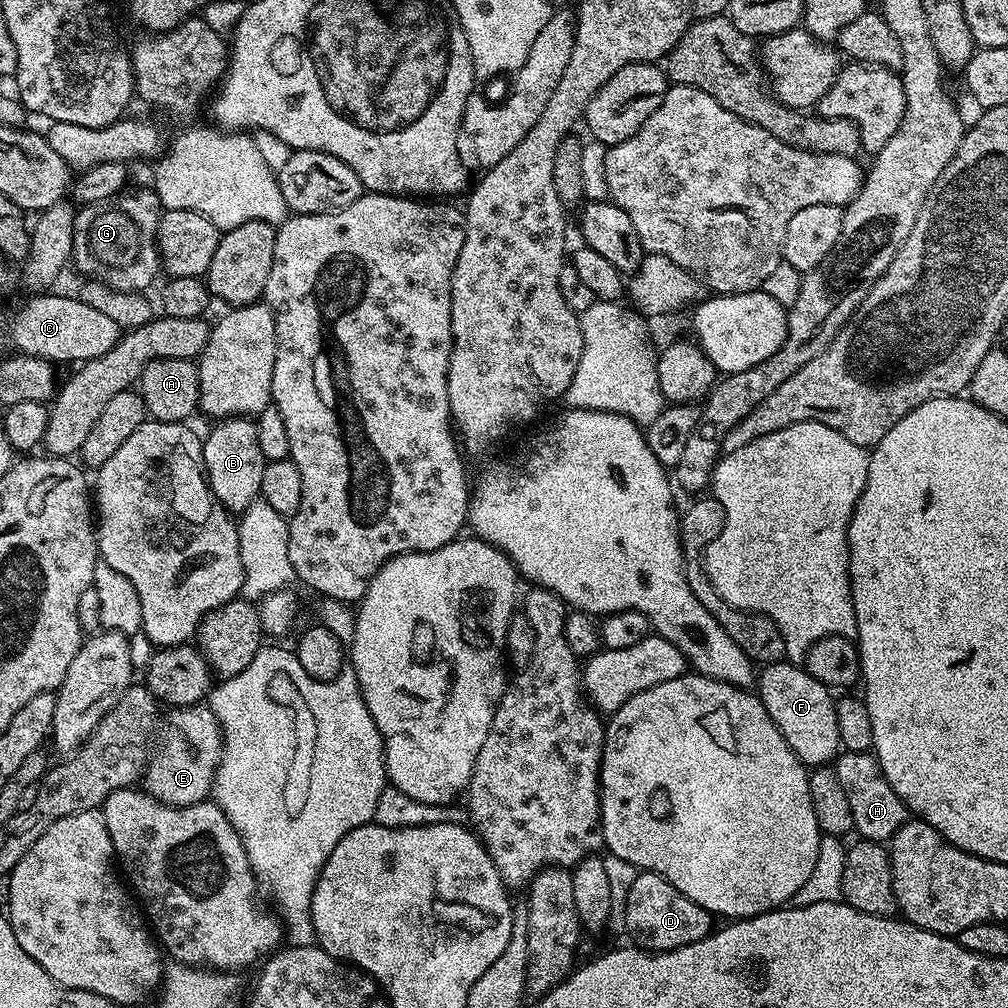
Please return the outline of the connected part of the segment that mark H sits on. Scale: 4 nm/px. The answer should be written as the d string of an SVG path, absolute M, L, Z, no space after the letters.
M841 751L834 761L838 774L838 782L842 782L842 790L846 790L846 799L850 801L852 826L863 839L877 842L891 841L897 832L909 819L910 813L902 798L890 786L880 769L875 755L871 751L849 752Z

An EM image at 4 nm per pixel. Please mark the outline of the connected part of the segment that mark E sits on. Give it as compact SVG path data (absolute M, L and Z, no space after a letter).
M204 702L191 704L189 708L172 708L170 714L180 720L180 733L168 737L164 747L151 755L148 767L142 773L143 791L158 802L175 808L203 804L209 799L224 749L220 723Z

